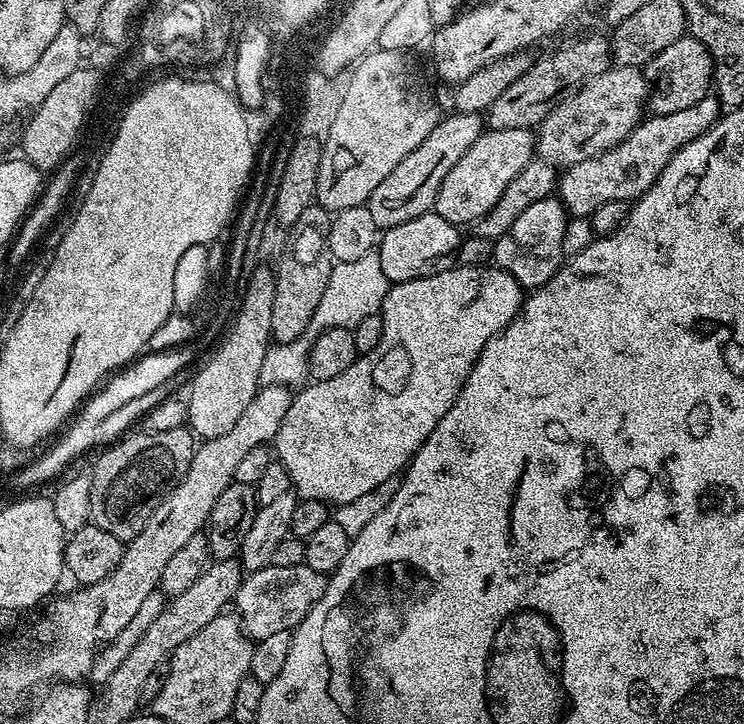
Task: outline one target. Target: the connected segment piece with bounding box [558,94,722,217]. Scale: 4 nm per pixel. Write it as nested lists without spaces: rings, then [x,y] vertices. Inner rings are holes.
[[[709,94],[694,102],[694,106],[686,106],[686,110],[674,110],[674,114],[661,116],[652,114],[641,119],[636,129],[610,150],[563,169],[558,180],[560,203],[567,208],[569,217],[591,217],[592,212],[602,206],[602,202],[639,200],[642,194],[646,194],[646,190],[650,190],[650,186],[654,186],[670,158],[674,158],[682,146],[694,142],[694,138],[706,134],[706,130],[713,128],[721,115],[720,101],[715,95]]]

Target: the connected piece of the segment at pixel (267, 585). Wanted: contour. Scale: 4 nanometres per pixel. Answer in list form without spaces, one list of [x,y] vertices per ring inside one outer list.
[[[306,563],[298,566],[274,566],[268,564],[256,572],[247,573],[240,581],[234,601],[235,615],[239,616],[244,633],[253,641],[278,634],[281,630],[291,632],[299,626],[302,618],[322,598],[328,581],[325,573],[312,570]]]

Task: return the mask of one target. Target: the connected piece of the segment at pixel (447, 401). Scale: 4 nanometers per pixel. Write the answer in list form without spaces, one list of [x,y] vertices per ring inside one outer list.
[[[460,264],[436,272],[432,276],[393,283],[385,296],[382,309],[384,317],[382,342],[378,342],[378,346],[374,346],[374,350],[357,355],[350,370],[342,370],[342,374],[338,374],[338,378],[318,380],[301,387],[292,397],[292,405],[290,410],[286,410],[286,418],[282,418],[282,426],[274,441],[274,452],[279,463],[283,464],[285,470],[288,471],[295,495],[306,500],[322,500],[329,506],[339,506],[352,502],[354,498],[360,498],[362,494],[368,494],[370,490],[382,486],[382,482],[399,477],[408,467],[412,455],[422,446],[422,442],[426,442],[426,438],[434,430],[434,426],[438,426],[438,422],[444,417],[446,410],[450,410],[450,406],[454,406],[454,402],[458,398],[474,362],[482,354],[482,350],[520,313],[525,299],[525,289],[520,287],[520,283],[511,274],[501,268],[482,264],[478,266]]]

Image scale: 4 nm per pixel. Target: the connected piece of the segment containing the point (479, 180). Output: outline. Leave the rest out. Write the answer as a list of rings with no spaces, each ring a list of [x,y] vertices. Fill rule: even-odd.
[[[488,128],[481,132],[474,146],[470,146],[470,150],[466,150],[466,154],[458,158],[450,174],[442,178],[442,186],[438,186],[434,211],[451,224],[475,225],[476,220],[482,218],[482,214],[486,214],[486,210],[490,210],[490,206],[494,206],[498,198],[502,198],[502,190],[506,190],[508,183],[521,172],[522,166],[526,166],[533,160],[535,152],[536,136],[533,129],[494,130]]]

